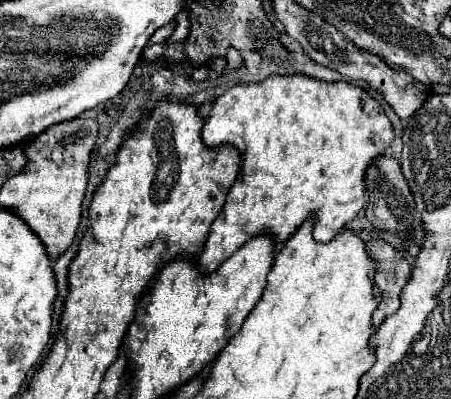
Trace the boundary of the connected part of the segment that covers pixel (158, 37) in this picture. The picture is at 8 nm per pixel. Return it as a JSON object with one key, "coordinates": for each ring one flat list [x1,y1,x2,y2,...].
{"coordinates":[[169,22,167,26,163,26,163,28,159,28,151,38,149,38,149,44,157,44,157,42,165,42,171,34,173,34,173,30,175,30,175,22]]}

